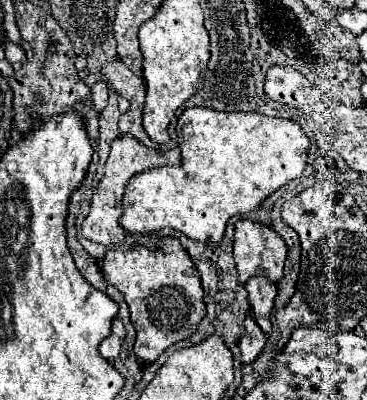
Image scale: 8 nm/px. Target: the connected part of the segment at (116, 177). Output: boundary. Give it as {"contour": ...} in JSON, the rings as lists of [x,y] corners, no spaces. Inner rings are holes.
{"contour":[[[124,134],[118,136],[112,146],[110,146],[110,156],[104,168],[104,178],[100,180],[98,188],[92,194],[90,200],[90,212],[82,222],[82,234],[90,240],[96,240],[98,244],[118,244],[124,240],[126,232],[124,228],[118,224],[118,214],[122,214],[122,192],[126,186],[126,180],[142,170],[148,170],[152,166],[164,166],[164,164],[174,164],[178,160],[178,150],[170,150],[170,156],[164,154],[162,150],[154,150],[154,148],[146,148],[142,146],[142,142],[138,142],[134,136]]]}

